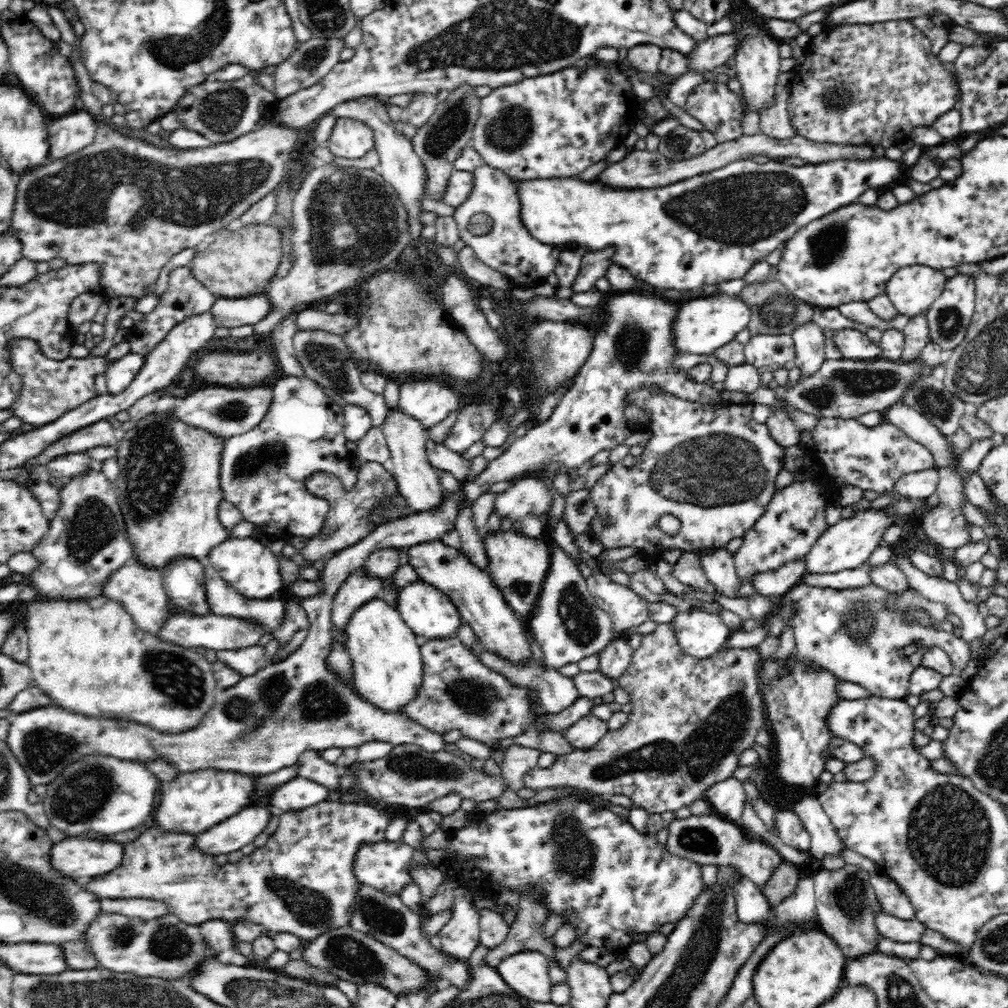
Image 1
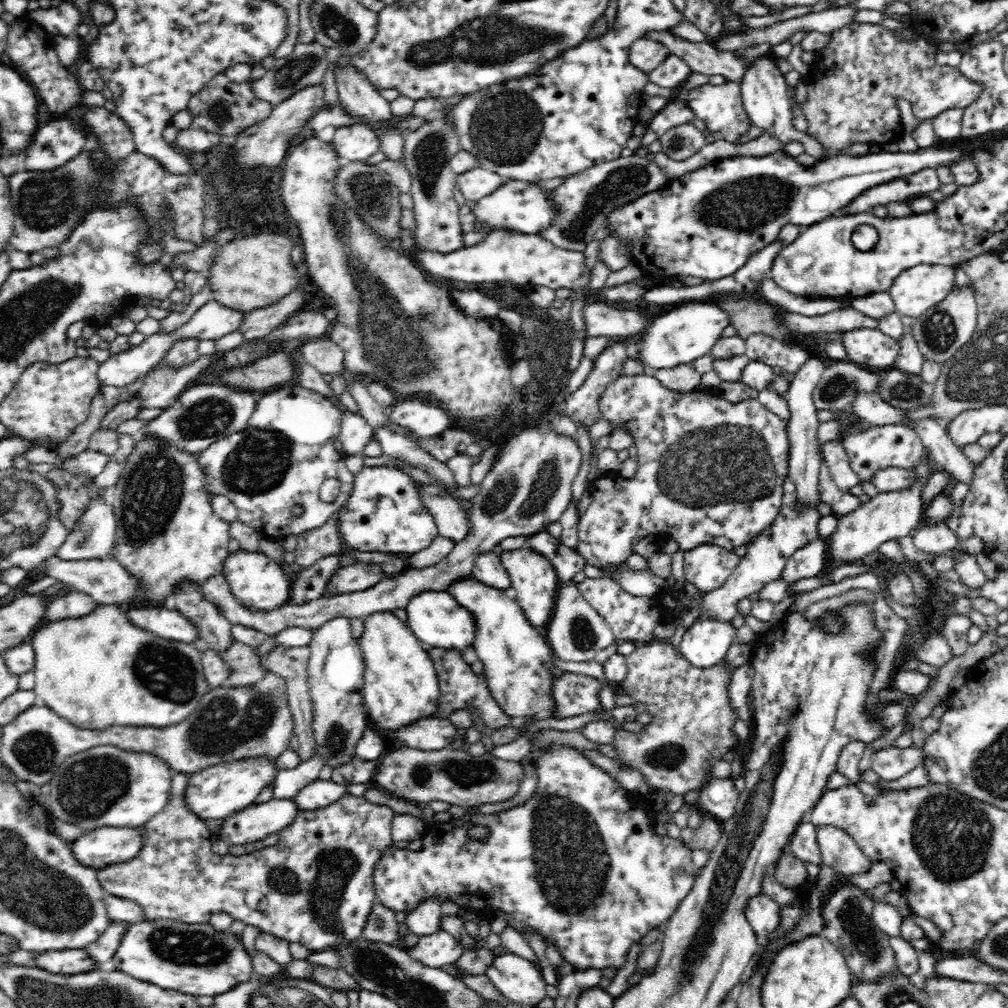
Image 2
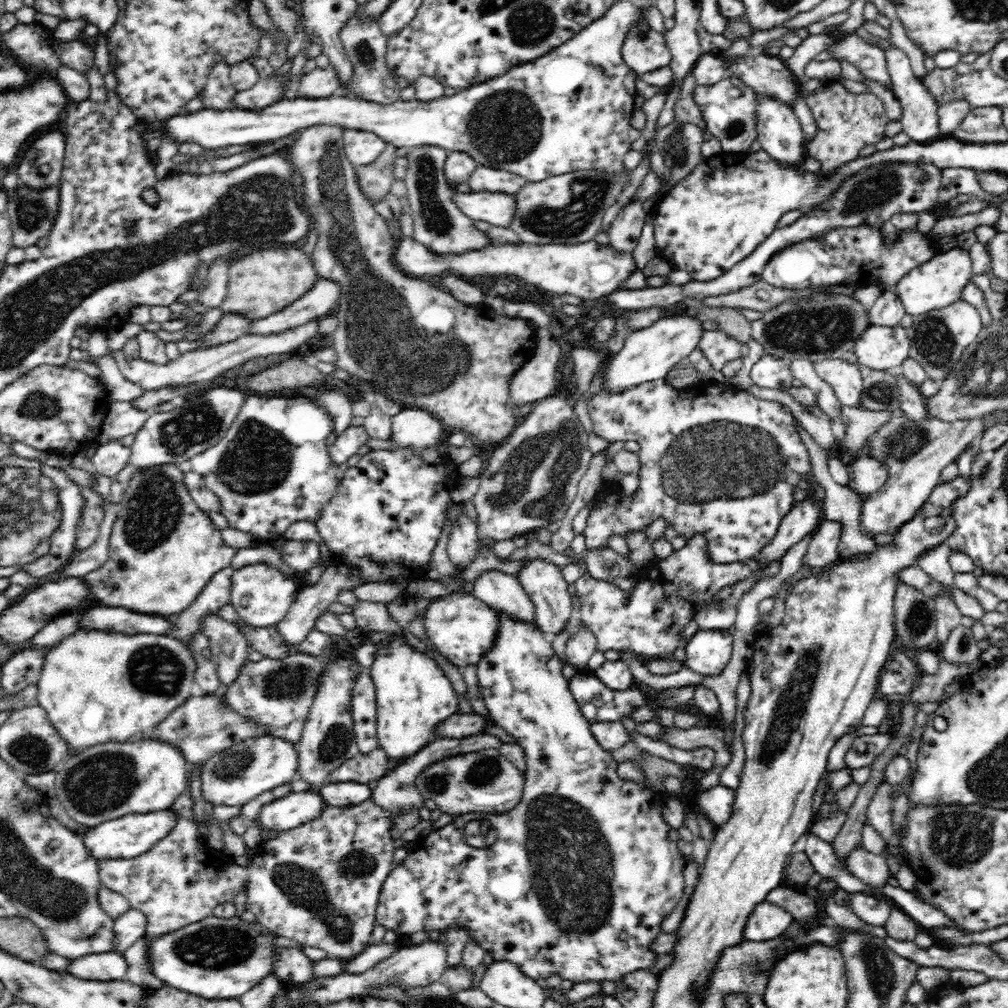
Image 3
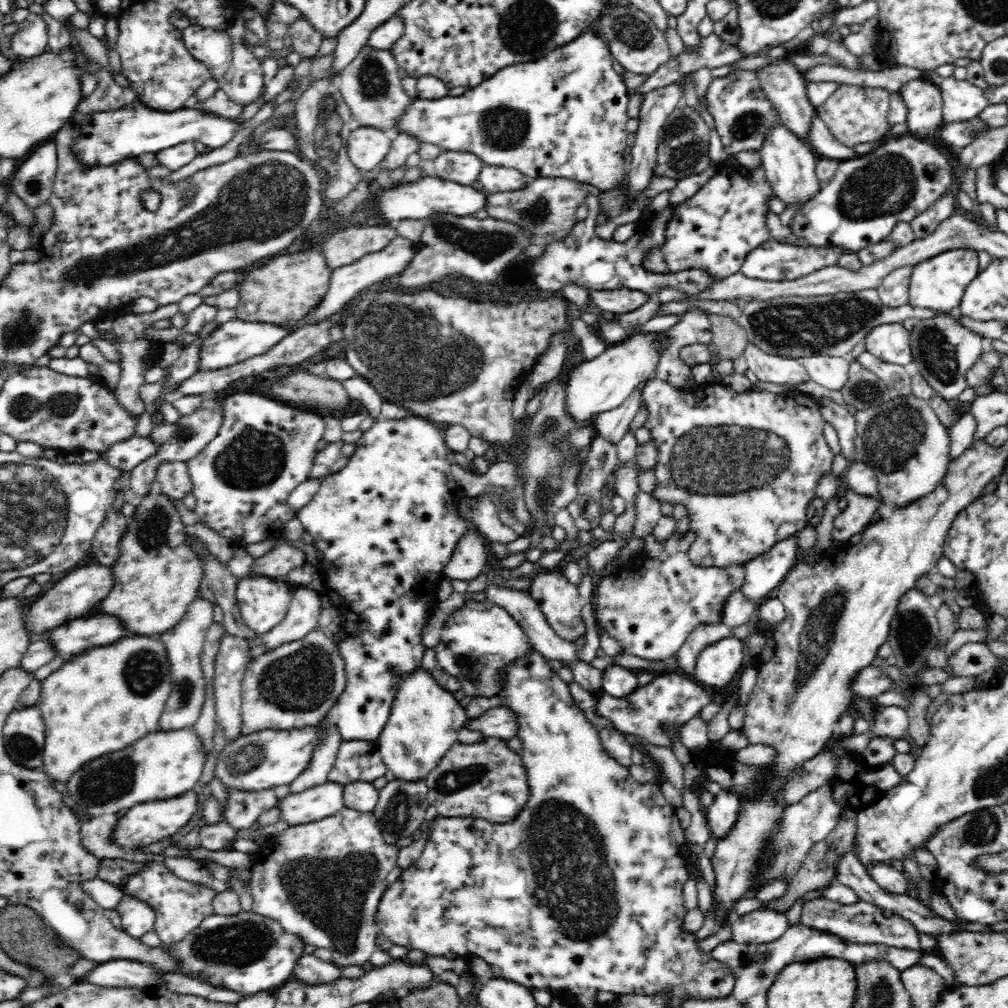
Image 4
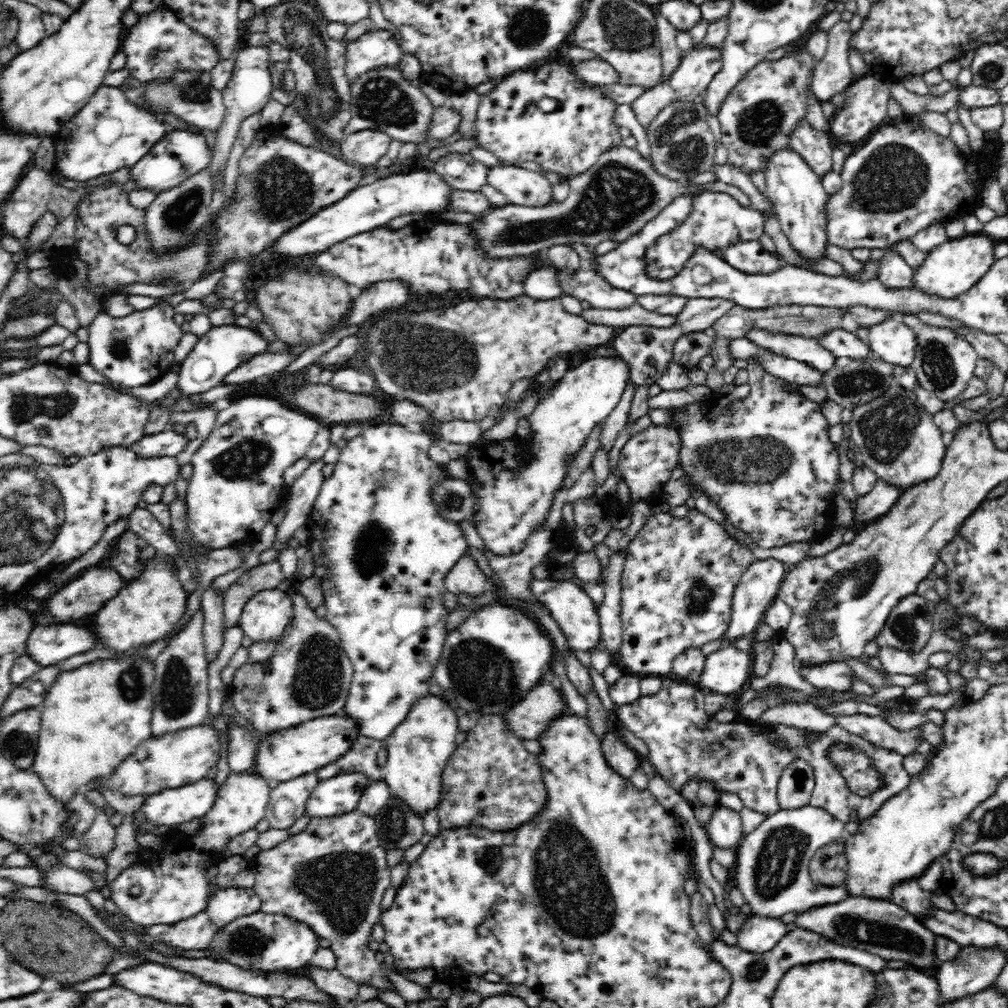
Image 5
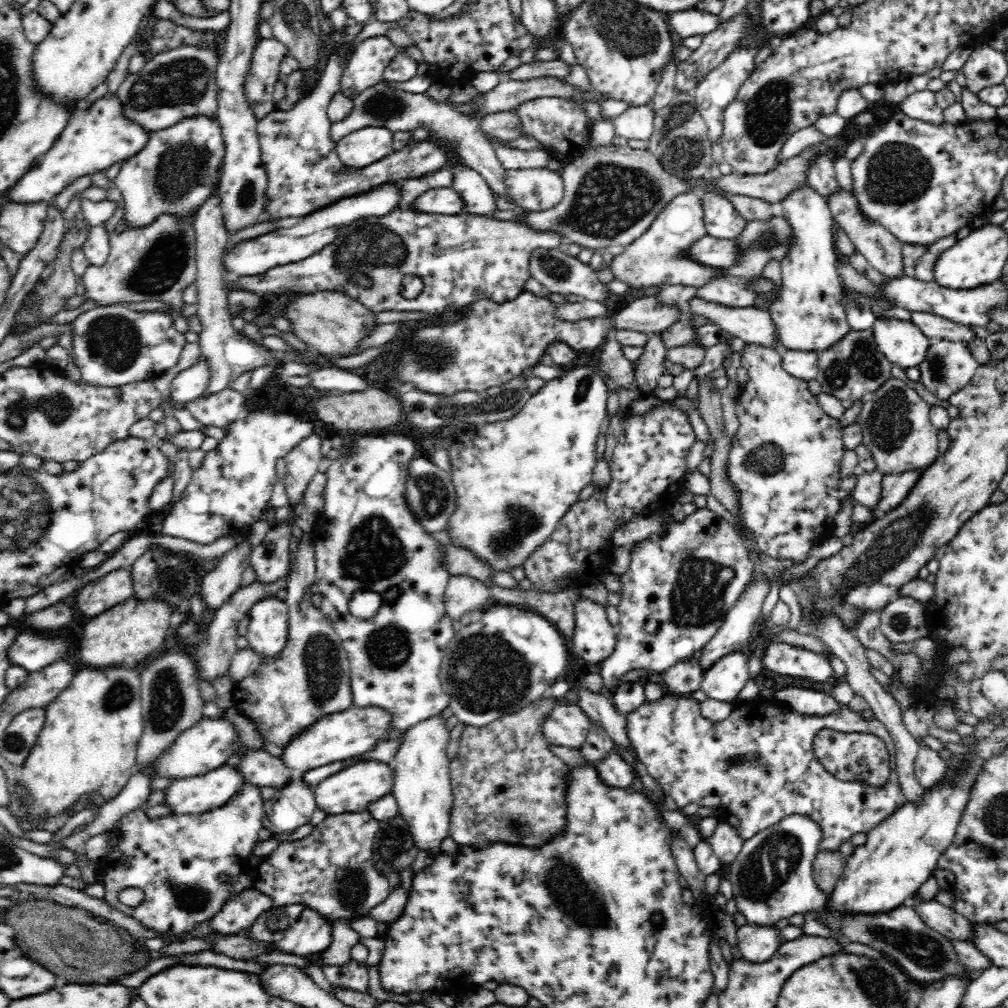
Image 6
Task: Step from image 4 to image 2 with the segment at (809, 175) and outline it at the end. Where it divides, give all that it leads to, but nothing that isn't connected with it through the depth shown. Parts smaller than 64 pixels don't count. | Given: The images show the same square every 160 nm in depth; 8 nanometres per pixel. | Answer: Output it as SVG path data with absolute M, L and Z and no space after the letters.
M770 53L764 54L751 62L749 70L746 70L744 77L739 82L743 108L754 126L777 136L782 144L792 140L806 144L806 140L812 140L812 137L796 130L792 123L790 123L793 116L787 96L787 89L789 87L777 63L778 59Z

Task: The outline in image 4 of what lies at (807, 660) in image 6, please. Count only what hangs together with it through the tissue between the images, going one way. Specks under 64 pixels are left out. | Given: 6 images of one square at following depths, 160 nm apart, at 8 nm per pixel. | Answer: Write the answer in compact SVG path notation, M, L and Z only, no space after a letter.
M874 665L862 669L857 677L854 677L851 689L857 696L866 698L877 698L880 694L890 690L896 690L898 684L886 673L882 672L880 667Z

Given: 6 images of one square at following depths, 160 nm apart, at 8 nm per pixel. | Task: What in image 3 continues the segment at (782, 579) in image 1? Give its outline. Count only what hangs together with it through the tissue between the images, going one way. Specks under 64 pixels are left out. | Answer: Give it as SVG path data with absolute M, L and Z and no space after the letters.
M823 520L813 536L803 559L803 566L814 569L826 567L840 560L838 544L842 535L842 526L838 522Z

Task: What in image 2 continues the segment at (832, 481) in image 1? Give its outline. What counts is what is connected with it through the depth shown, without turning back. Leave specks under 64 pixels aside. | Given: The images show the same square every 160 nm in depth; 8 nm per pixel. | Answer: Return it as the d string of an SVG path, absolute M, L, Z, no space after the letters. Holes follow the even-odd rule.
M904 425L846 427L840 430L837 440L844 447L850 461L850 469L860 482L872 482L874 475L890 467L914 470L920 465L930 463L927 448L918 433L912 427ZM797 494L790 504L782 504L770 527L762 530L762 533L748 544L746 555L738 562L732 575L726 580L726 584L722 588L705 593L704 601L701 604L702 610L704 610L702 616L720 622L730 622L734 616L738 615L736 604L742 598L750 596L753 592L759 592L770 582L780 579L790 557L798 550L810 546L814 540L824 536L820 532L820 518L822 518L822 514L818 508L800 503Z

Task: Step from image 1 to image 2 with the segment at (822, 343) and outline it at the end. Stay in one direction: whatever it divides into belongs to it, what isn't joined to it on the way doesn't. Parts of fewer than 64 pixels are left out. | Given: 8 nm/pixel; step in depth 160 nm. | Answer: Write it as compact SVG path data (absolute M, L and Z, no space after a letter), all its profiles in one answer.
M810 354L808 360L794 373L794 378L789 382L787 390L788 426L788 472L787 477L796 483L796 494L800 503L808 507L817 508L819 504L818 496L818 472L820 470L821 446L818 444L818 425L820 421L816 417L816 407L813 403L813 392L821 379L826 364L822 358Z

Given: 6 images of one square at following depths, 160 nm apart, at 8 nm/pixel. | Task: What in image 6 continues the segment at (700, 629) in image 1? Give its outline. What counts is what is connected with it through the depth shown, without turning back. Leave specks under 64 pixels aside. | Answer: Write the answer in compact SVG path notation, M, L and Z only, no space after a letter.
M732 652L719 658L708 670L705 670L700 690L710 699L731 702L740 694L744 684L750 680L747 654Z

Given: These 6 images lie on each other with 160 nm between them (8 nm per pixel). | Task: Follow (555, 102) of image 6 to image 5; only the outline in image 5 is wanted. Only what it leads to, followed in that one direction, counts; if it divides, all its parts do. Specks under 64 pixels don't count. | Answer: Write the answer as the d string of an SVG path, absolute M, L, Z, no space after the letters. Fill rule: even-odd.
M560 58L538 69L521 69L506 75L488 94L480 96L480 103L474 121L474 140L478 146L493 153L503 165L515 166L517 163L534 162L548 173L554 173L571 179L584 174L606 154L618 145L622 145L620 126L614 122L618 103L604 93L604 86L592 85L582 81L576 66L579 63L568 58ZM549 98L556 100L556 108L544 112L538 103Z

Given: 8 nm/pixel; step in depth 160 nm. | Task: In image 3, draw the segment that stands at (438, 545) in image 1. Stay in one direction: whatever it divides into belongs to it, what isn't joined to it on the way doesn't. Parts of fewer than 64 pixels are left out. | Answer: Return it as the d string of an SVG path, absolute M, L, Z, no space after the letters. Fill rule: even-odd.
M492 609L498 615L499 632L493 646L476 664L477 679L481 688L480 698L483 699L492 720L496 725L504 728L508 734L517 738L519 744L524 748L527 770L524 775L525 786L522 800L504 815L490 813L458 815L452 823L428 833L416 849L408 852L403 860L393 862L392 870L382 882L378 896L375 912L377 924L399 934L414 934L420 930L434 930L434 928L440 928L445 933L446 928L450 928L457 922L461 926L467 926L470 937L477 940L486 951L492 952L493 960L504 958L513 962L520 967L524 974L529 974L534 981L546 980L555 972L562 976L562 979L572 981L572 983L600 983L605 980L616 983L630 972L642 968L652 968L658 954L650 951L648 946L661 933L660 922L672 914L674 908L683 900L685 888L683 872L690 860L678 849L676 841L668 838L668 830L671 828L664 823L660 815L669 794L653 791L651 788L641 790L634 782L627 782L625 779L619 778L616 770L618 761L610 756L608 751L600 746L600 743L596 742L590 731L590 721L580 711L576 699L570 692L568 680L562 676L561 670L564 662L558 658L552 648L550 637L542 633L534 624L518 620L503 610ZM472 820L489 820L497 832L496 842L481 849L468 847L464 838L464 826L466 826L466 822L472 822Z

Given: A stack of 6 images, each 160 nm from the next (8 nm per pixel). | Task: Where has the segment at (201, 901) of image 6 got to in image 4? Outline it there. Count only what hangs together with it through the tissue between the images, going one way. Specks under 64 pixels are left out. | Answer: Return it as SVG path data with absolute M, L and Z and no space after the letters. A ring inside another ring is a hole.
M274 789L260 791L228 791L228 806L224 821L238 831L245 831L279 800ZM126 893L117 906L117 912L120 915L122 930L131 937L140 939L145 932L153 930L154 909L146 902Z

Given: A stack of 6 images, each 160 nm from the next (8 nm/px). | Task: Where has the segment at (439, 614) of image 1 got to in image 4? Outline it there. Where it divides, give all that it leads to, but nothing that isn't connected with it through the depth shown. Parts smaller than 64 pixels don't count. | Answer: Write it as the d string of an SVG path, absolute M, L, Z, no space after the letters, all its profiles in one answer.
M466 600L461 607L448 613L440 637L440 643L433 648L437 666L450 676L463 680L463 693L472 697L479 694L496 696L496 692L500 692L500 668L531 650L524 632L510 613L488 600Z

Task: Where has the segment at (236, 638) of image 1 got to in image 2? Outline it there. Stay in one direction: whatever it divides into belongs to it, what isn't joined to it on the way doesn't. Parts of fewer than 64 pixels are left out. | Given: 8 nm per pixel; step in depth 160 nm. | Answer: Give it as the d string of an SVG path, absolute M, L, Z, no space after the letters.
M155 605L126 608L128 618L140 628L160 636L162 640L180 641L191 644L199 639L200 631L181 612Z

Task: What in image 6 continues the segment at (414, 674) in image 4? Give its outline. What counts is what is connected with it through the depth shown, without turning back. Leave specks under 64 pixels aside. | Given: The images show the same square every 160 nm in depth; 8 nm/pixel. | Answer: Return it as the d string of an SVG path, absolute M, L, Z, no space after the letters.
M434 714L402 731L398 736L396 754L389 762L394 773L391 793L396 799L398 812L406 819L419 850L430 852L428 860L440 854L438 844L442 842L442 838L449 836L450 810L454 802L449 775L450 759L446 756L450 740L450 728L446 725L446 718Z

